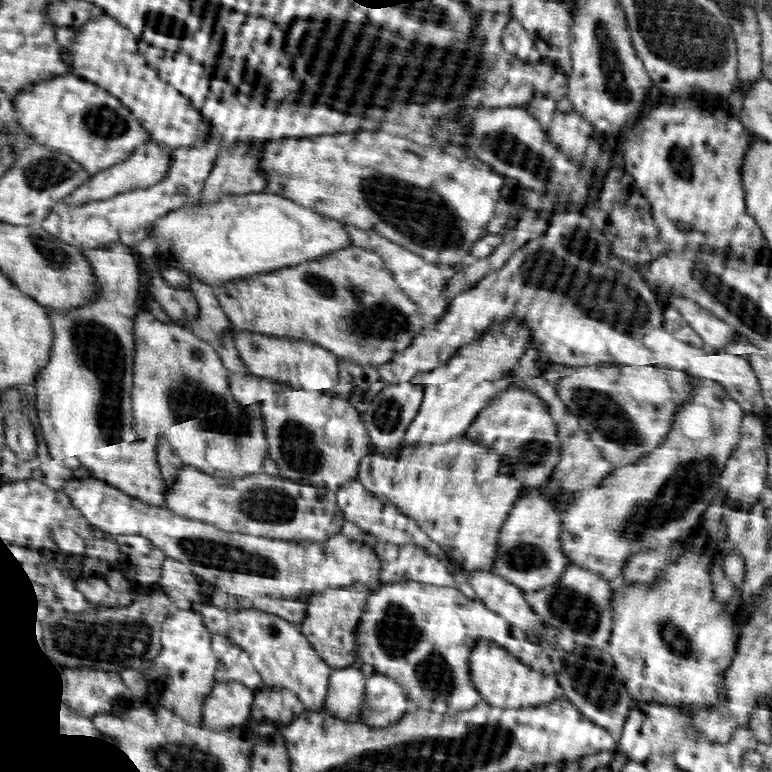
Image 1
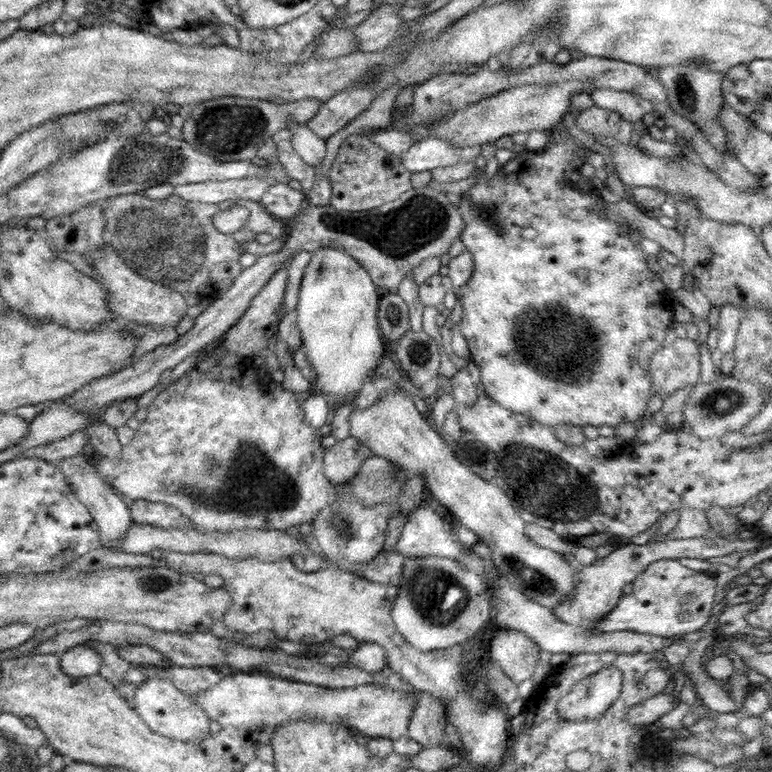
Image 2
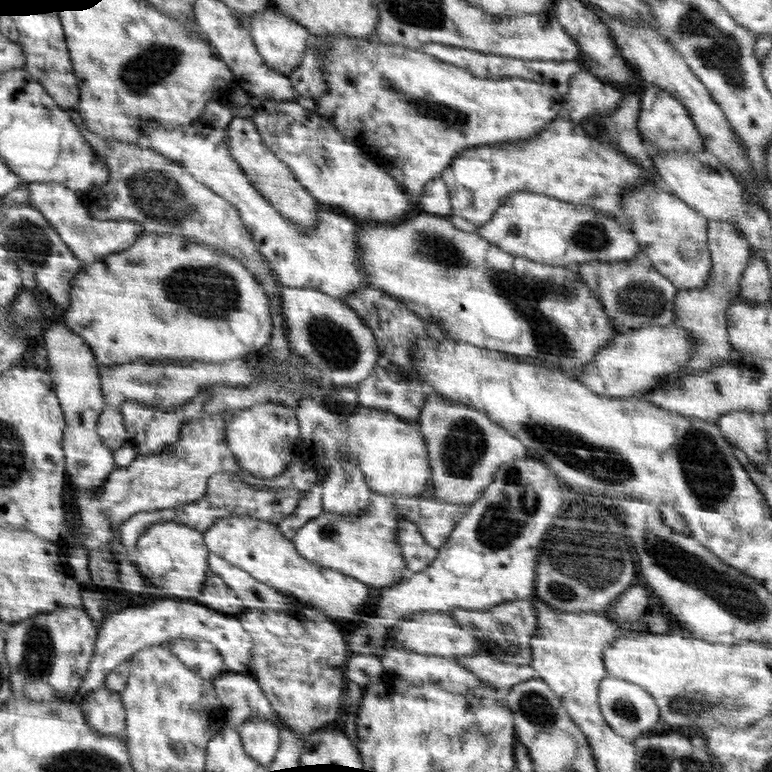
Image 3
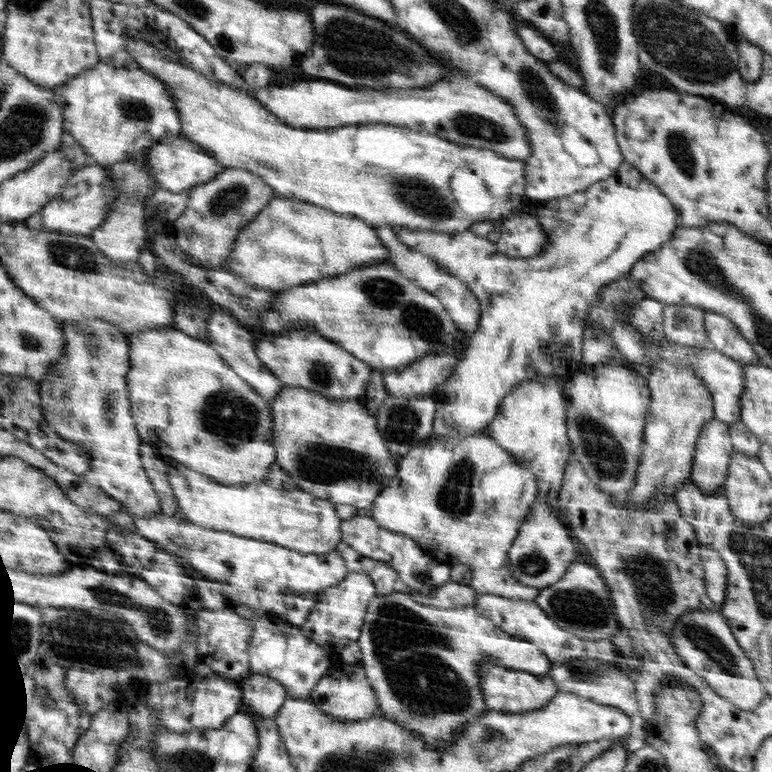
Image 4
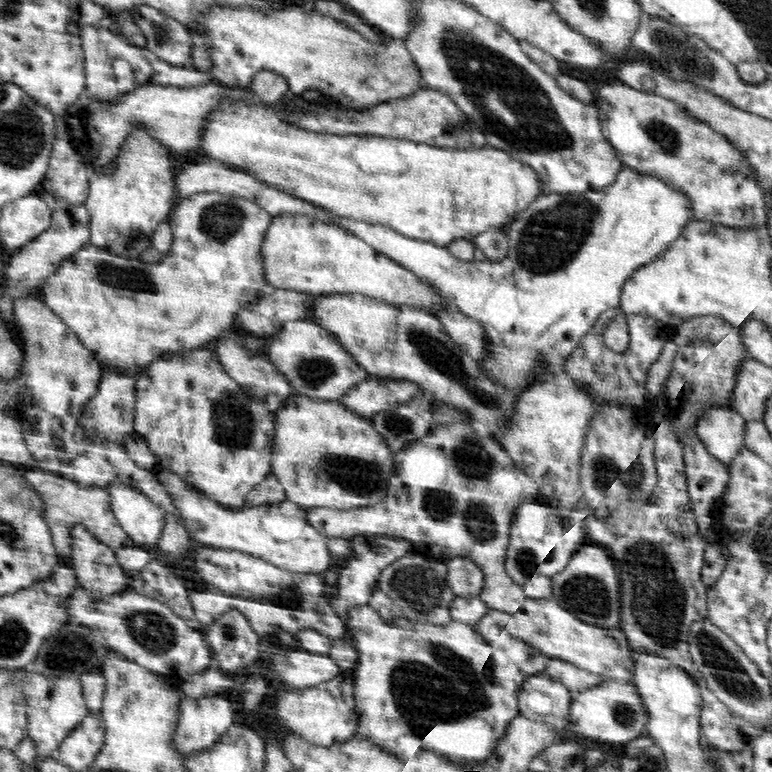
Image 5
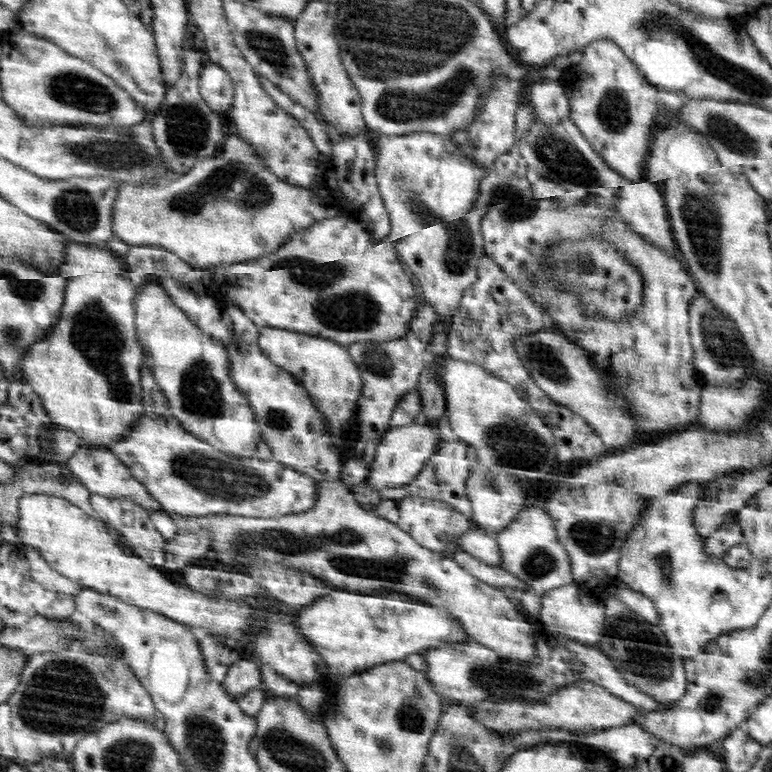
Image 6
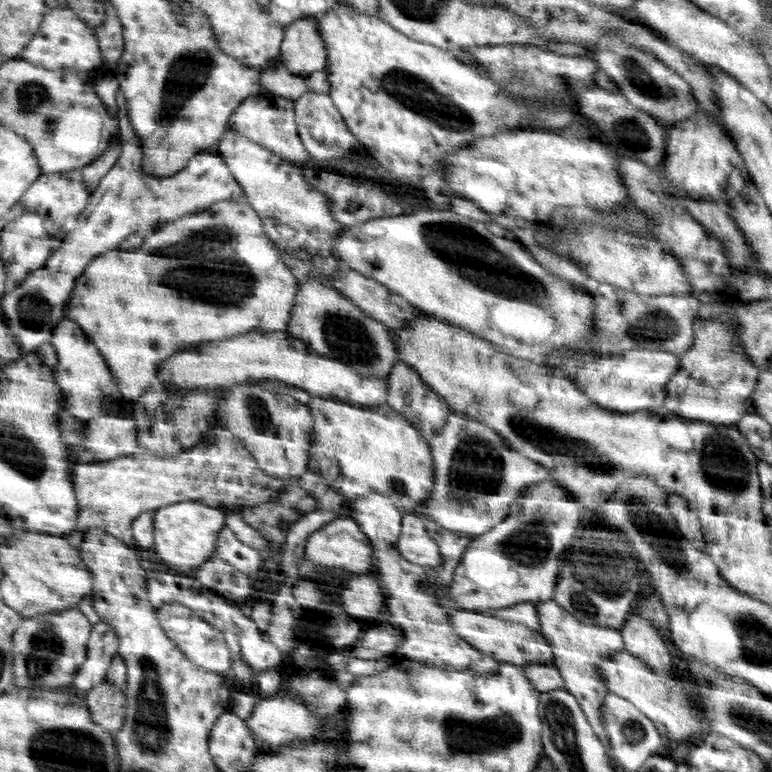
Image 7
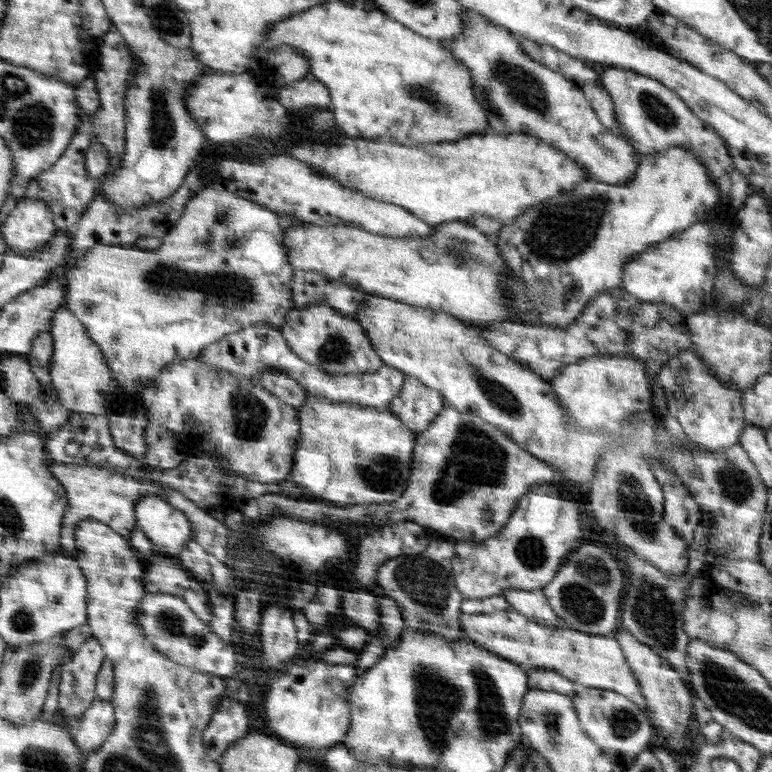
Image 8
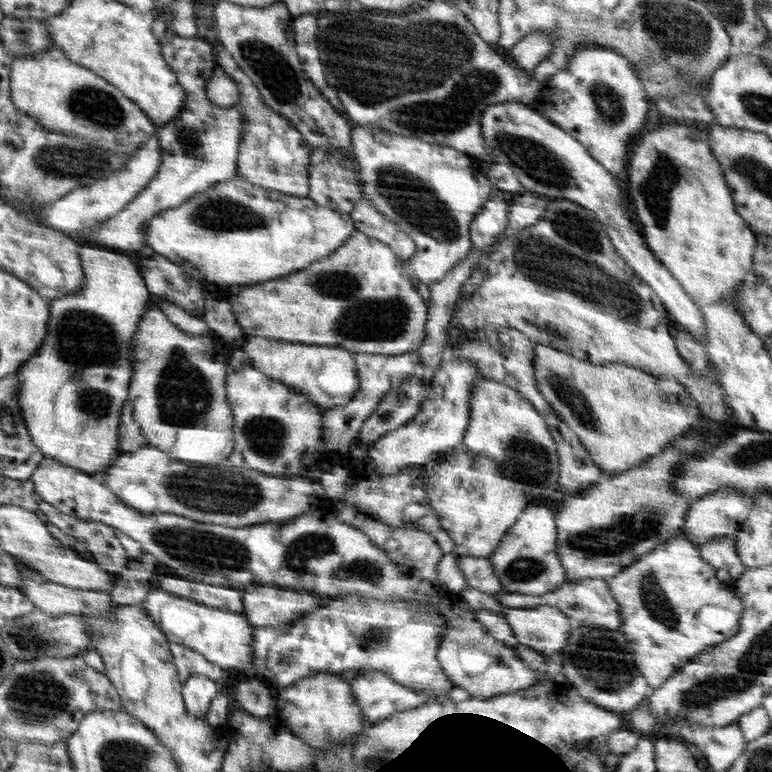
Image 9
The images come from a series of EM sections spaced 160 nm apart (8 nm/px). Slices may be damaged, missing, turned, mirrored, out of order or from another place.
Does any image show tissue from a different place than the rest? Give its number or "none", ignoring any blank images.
2

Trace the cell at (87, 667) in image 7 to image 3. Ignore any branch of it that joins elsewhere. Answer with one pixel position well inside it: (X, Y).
(136, 626)

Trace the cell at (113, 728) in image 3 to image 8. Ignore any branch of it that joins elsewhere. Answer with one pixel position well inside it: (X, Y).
(93, 728)

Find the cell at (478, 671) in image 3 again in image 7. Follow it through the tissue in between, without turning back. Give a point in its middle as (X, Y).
(545, 677)

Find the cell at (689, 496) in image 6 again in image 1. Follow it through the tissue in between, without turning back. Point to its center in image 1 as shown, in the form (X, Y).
(670, 645)

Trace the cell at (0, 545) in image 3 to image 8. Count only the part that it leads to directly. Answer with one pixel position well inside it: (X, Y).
(40, 600)

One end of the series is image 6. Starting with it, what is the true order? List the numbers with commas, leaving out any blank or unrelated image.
6, 9, 1, 4, 5, 8, 7, 3

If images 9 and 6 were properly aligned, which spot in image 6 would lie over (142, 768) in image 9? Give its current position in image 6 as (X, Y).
(176, 762)

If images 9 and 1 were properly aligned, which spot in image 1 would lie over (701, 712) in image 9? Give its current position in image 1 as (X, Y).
(693, 745)

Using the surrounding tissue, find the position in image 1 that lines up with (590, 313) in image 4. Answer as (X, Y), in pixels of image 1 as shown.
(586, 324)

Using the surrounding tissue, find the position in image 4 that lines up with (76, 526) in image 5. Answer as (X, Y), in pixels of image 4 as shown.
(78, 513)

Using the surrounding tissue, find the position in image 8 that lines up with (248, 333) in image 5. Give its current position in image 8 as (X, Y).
(255, 324)

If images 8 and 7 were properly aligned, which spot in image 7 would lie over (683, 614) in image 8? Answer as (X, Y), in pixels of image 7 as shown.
(680, 614)

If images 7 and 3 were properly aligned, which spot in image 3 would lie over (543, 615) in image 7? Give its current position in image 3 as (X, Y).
(520, 605)

